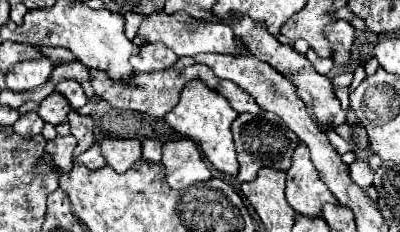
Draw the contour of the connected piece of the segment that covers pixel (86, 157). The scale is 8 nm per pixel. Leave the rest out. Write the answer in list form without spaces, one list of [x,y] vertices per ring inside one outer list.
[[[93,144],[87,152],[83,152],[81,156],[77,156],[77,158],[75,158],[75,162],[81,162],[81,164],[85,164],[85,166],[87,166],[87,168],[91,168],[91,170],[97,170],[97,168],[101,168],[101,166],[105,166],[105,164],[107,164],[105,156],[101,154],[99,144]]]

